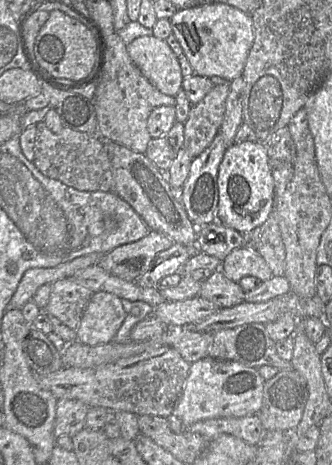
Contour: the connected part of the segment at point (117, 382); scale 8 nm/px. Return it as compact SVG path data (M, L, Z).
M162 345L94 368L65 367L48 375L36 374L36 380L40 387L50 391L58 399L55 436L72 437L85 427L90 407L127 411L137 416L170 417L183 391L190 365L176 349Z

